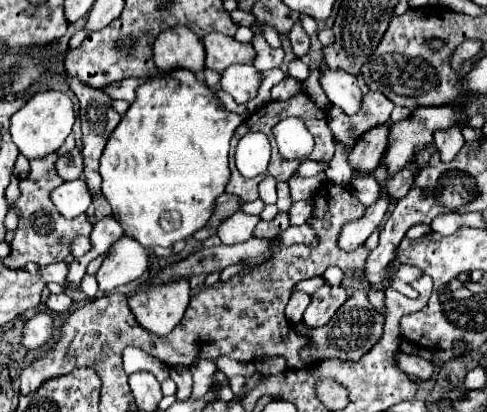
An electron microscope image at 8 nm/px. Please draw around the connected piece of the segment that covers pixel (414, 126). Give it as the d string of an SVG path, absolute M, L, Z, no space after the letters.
M458 105L450 107L420 107L408 119L398 121L390 129L388 149L384 157L384 165L390 175L400 171L414 155L418 155L430 141L432 133L442 127L450 127L450 123L466 123L468 117L462 115Z

